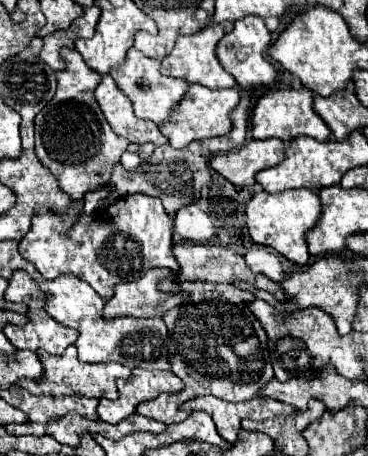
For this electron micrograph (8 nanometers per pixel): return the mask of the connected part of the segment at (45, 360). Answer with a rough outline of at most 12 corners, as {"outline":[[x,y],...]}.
{"outline":[[75,345],[37,351],[43,377],[21,379],[33,395],[117,399],[119,363],[87,365]]}

